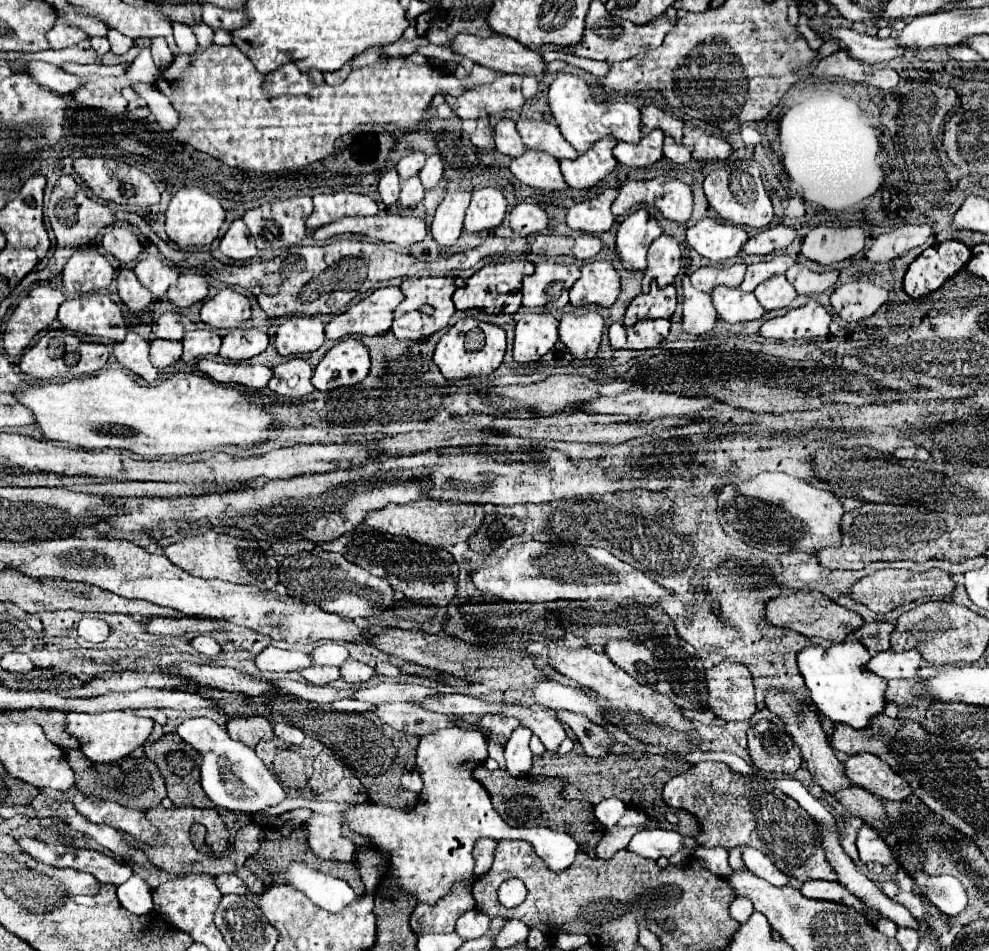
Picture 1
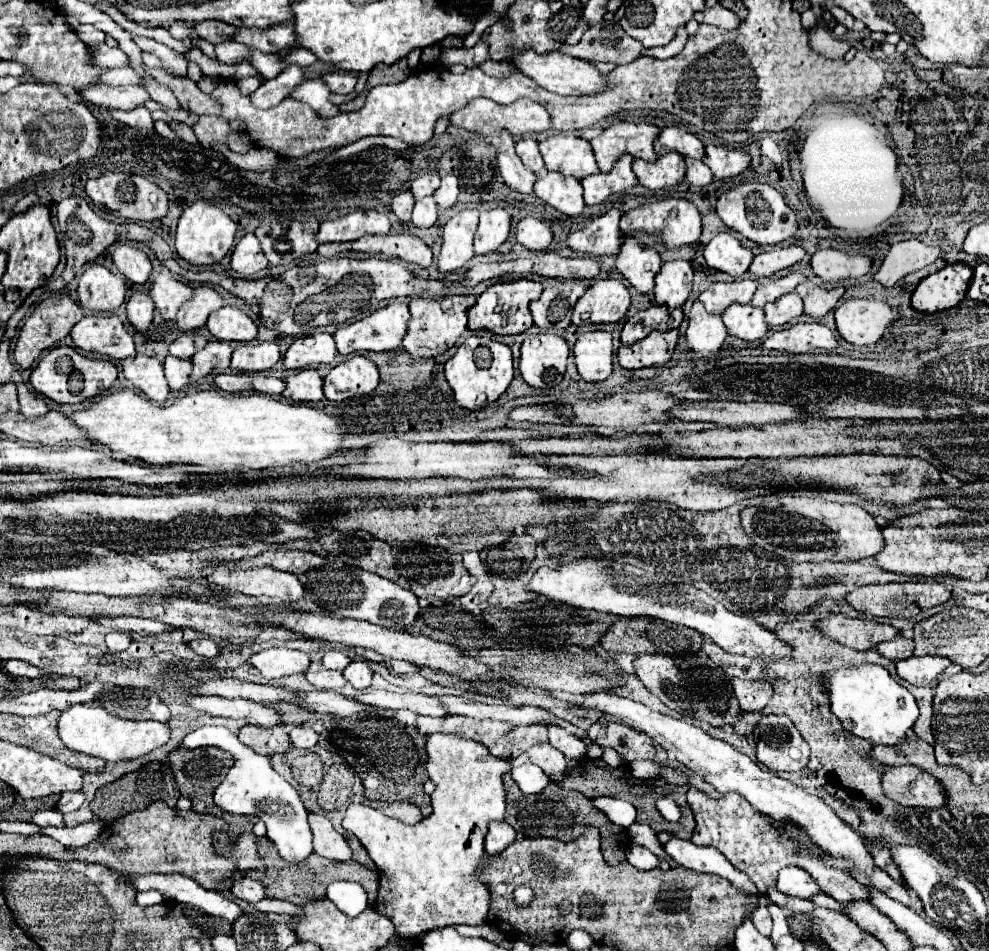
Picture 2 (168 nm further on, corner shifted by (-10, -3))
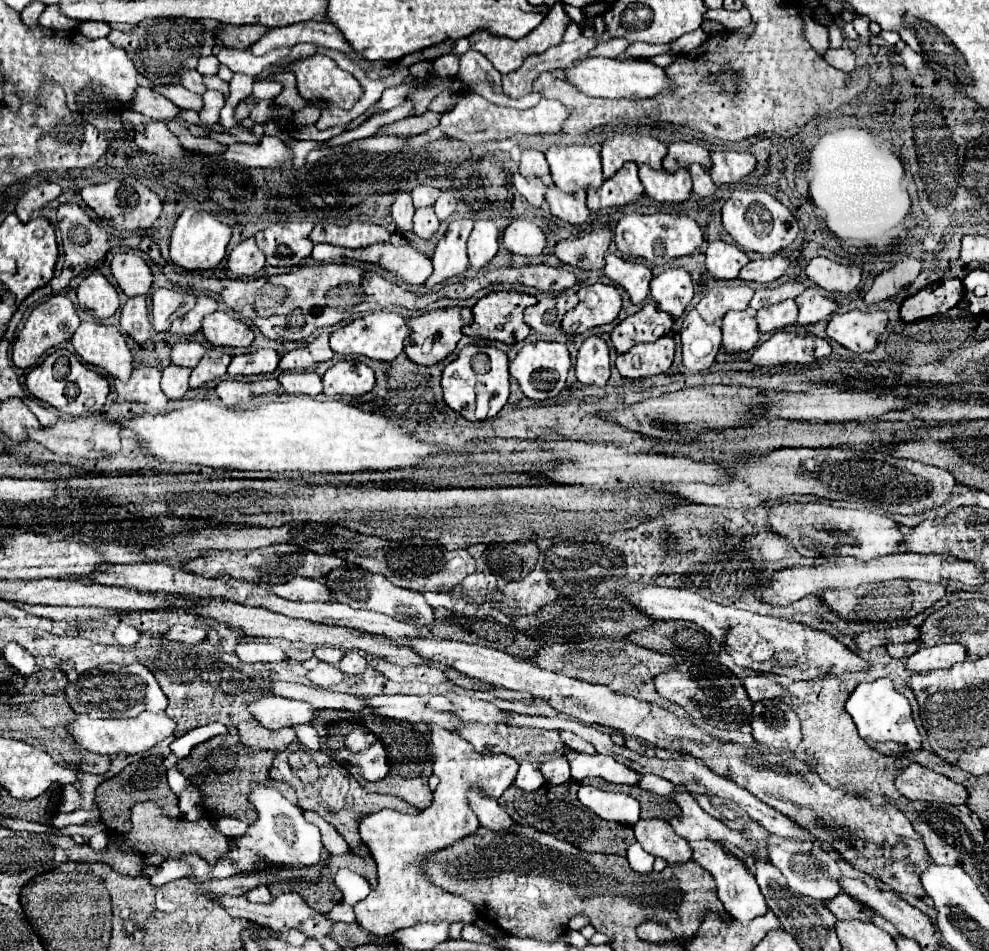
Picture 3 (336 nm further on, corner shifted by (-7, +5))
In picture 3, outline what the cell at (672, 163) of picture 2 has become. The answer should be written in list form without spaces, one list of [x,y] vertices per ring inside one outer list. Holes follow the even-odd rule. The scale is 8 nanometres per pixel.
[[[640,166],[640,180],[646,188],[646,196],[658,204],[682,204],[692,194],[692,178],[684,168],[668,174],[666,170],[652,172],[652,168]]]

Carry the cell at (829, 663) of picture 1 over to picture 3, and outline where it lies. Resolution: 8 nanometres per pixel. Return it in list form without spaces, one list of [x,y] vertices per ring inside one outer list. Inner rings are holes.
[[[878,678],[876,682],[862,682],[856,686],[852,696],[846,702],[846,712],[852,716],[860,738],[874,748],[892,758],[902,758],[900,752],[916,752],[922,748],[918,728],[912,720],[912,710],[908,700],[894,690],[894,684],[888,678]]]

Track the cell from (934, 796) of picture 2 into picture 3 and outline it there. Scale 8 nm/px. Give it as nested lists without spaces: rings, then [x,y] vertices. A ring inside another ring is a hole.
[[[912,764],[898,774],[896,788],[908,800],[932,800],[940,804],[966,804],[968,790],[946,776],[920,764]]]

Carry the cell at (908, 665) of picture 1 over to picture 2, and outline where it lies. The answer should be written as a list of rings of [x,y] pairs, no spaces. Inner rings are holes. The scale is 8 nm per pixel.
[[[911,656],[911,658],[905,658],[905,660],[897,660],[895,668],[897,668],[897,676],[907,680],[909,684],[927,686],[949,664],[951,664],[951,660],[947,660],[943,656],[921,656],[921,658]]]

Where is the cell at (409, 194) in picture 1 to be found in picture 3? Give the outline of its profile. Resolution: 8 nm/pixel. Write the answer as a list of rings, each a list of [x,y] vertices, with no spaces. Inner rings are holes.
[[[428,206],[428,208],[418,208],[416,214],[414,214],[414,234],[422,240],[430,240],[436,230],[440,226],[440,220],[438,216],[434,214],[434,210]]]

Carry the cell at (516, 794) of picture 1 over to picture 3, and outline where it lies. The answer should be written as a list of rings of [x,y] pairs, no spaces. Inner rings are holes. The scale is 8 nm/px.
[[[566,782],[566,784],[560,784],[560,786],[544,784],[542,788],[538,788],[538,792],[518,792],[514,786],[510,786],[498,798],[498,804],[520,826],[532,826],[536,830],[548,832],[556,838],[562,838],[562,840],[574,844],[576,848],[580,848],[584,852],[626,856],[628,846],[636,842],[632,828],[626,828],[626,826],[620,826],[620,824],[606,822],[606,820],[598,818],[594,812],[590,812],[586,806],[580,804],[576,792],[578,792],[576,782]]]

